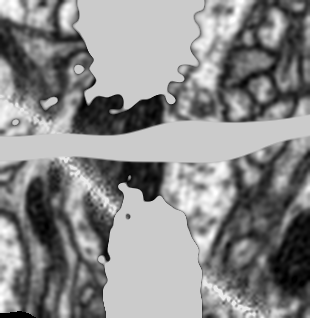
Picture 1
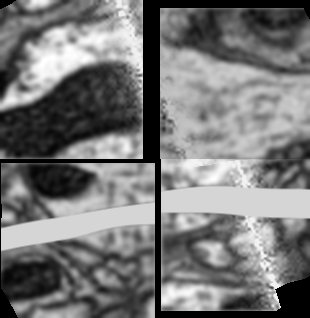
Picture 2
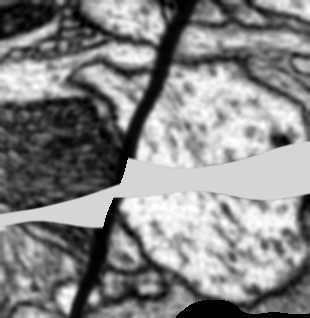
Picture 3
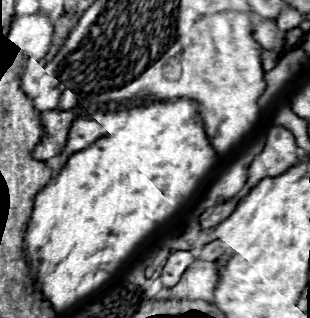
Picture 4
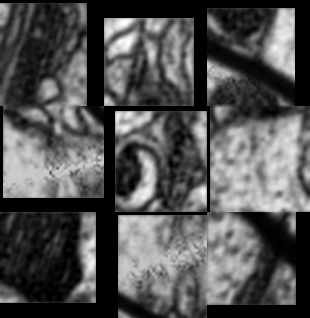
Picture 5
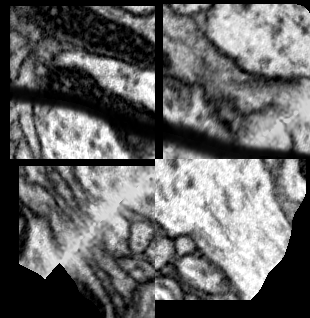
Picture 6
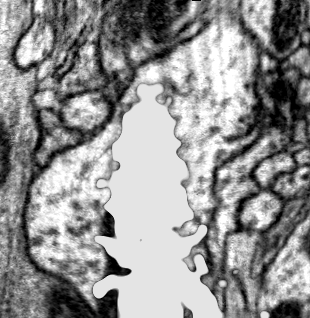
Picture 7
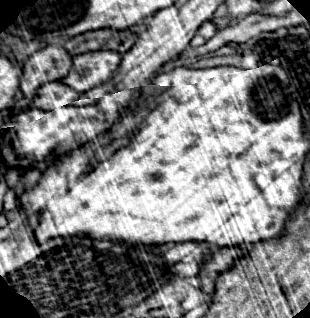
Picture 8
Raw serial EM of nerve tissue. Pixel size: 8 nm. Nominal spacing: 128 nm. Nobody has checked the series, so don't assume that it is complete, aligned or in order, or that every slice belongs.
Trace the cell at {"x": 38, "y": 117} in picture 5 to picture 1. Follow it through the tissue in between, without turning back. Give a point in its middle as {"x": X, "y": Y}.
{"x": 43, "y": 53}

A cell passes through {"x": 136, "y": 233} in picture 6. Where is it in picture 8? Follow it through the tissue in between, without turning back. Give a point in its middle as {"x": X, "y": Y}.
{"x": 52, "y": 62}

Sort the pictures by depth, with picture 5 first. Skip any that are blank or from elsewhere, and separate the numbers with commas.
5, 1, 6, 2, 7, 8, 3, 4

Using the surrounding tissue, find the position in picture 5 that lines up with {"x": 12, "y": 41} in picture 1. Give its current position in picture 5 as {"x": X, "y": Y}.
{"x": 32, "y": 137}

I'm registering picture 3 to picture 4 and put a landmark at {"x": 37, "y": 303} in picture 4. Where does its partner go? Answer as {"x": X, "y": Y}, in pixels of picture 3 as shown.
{"x": 308, "y": 291}

